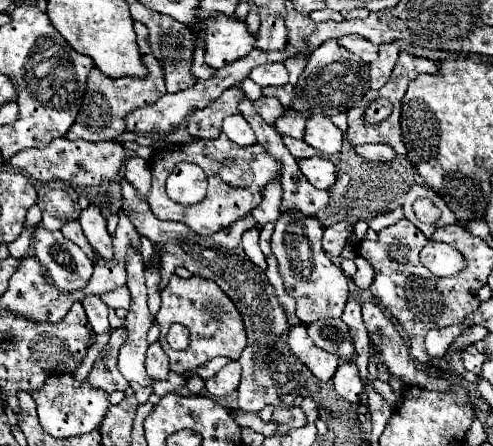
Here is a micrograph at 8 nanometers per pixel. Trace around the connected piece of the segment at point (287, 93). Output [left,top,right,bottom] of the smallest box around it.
[262,83,294,105]

